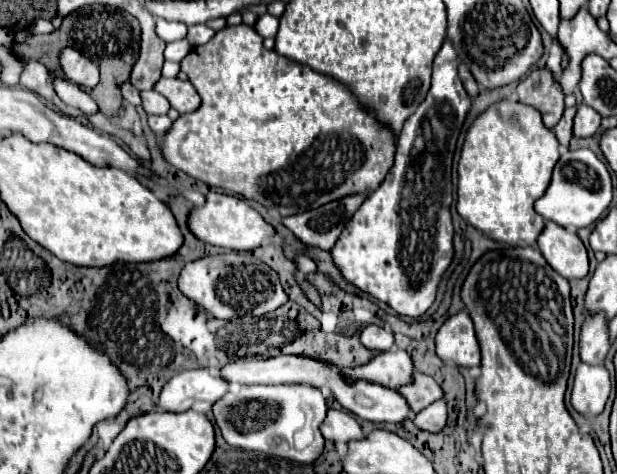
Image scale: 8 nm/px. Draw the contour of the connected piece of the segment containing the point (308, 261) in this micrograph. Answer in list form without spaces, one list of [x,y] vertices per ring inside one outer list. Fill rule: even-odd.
[[[300,254],[294,258],[294,264],[296,264],[296,270],[302,274],[302,276],[308,276],[308,274],[314,274],[316,272],[316,262],[308,256],[308,254]]]

